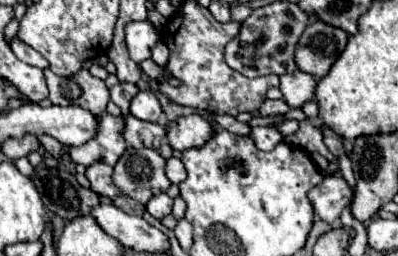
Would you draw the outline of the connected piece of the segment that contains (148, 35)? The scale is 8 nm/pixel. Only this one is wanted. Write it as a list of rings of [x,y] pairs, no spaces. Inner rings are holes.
[[[144,20],[144,22],[128,22],[124,34],[126,34],[128,54],[136,64],[140,64],[142,60],[152,56],[152,48],[158,42],[158,32],[148,20]]]

